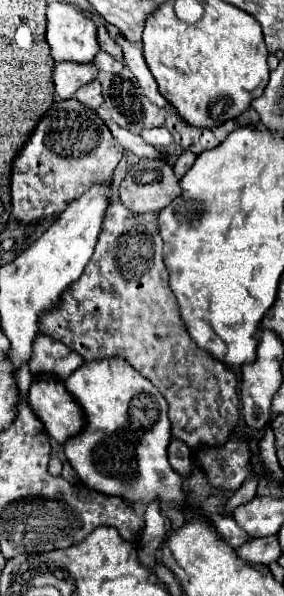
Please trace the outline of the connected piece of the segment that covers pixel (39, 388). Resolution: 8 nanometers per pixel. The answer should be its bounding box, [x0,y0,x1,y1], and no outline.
[30,378,84,442]

